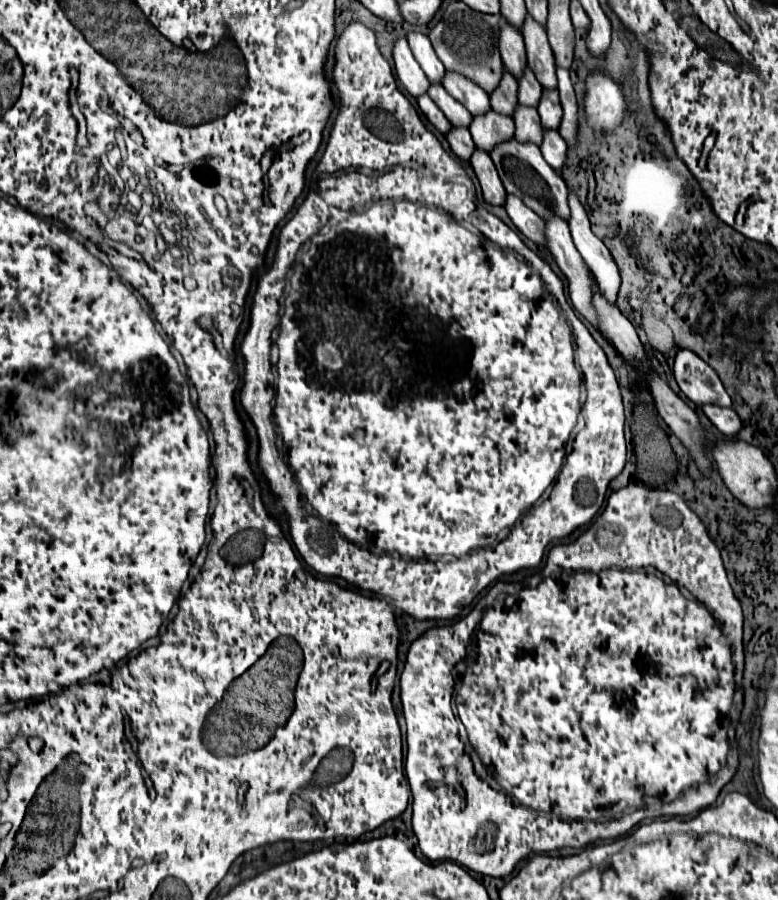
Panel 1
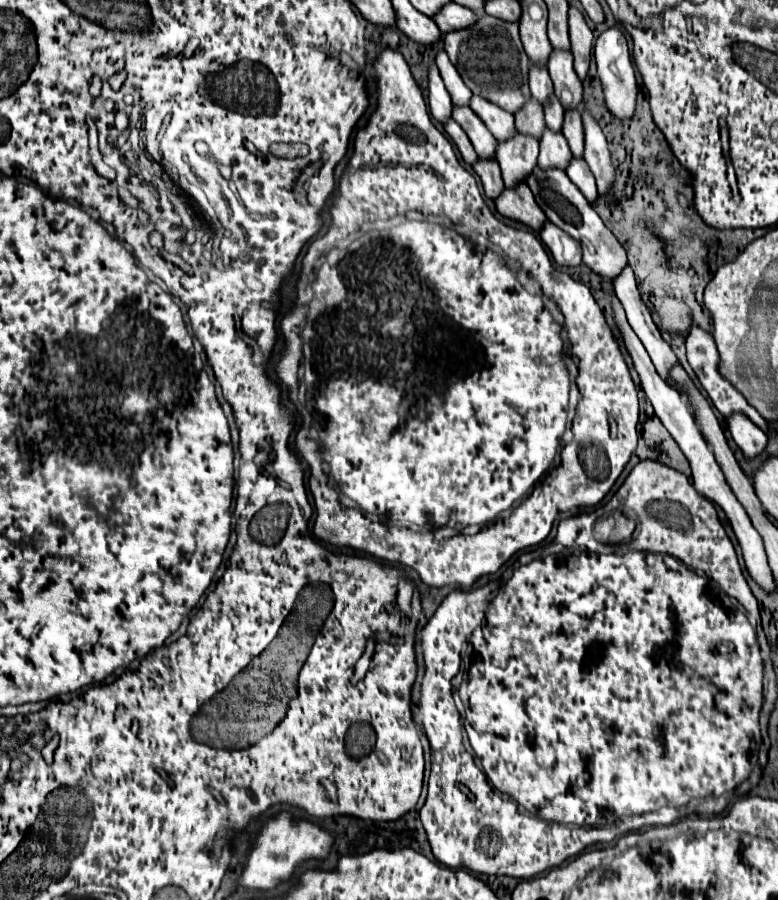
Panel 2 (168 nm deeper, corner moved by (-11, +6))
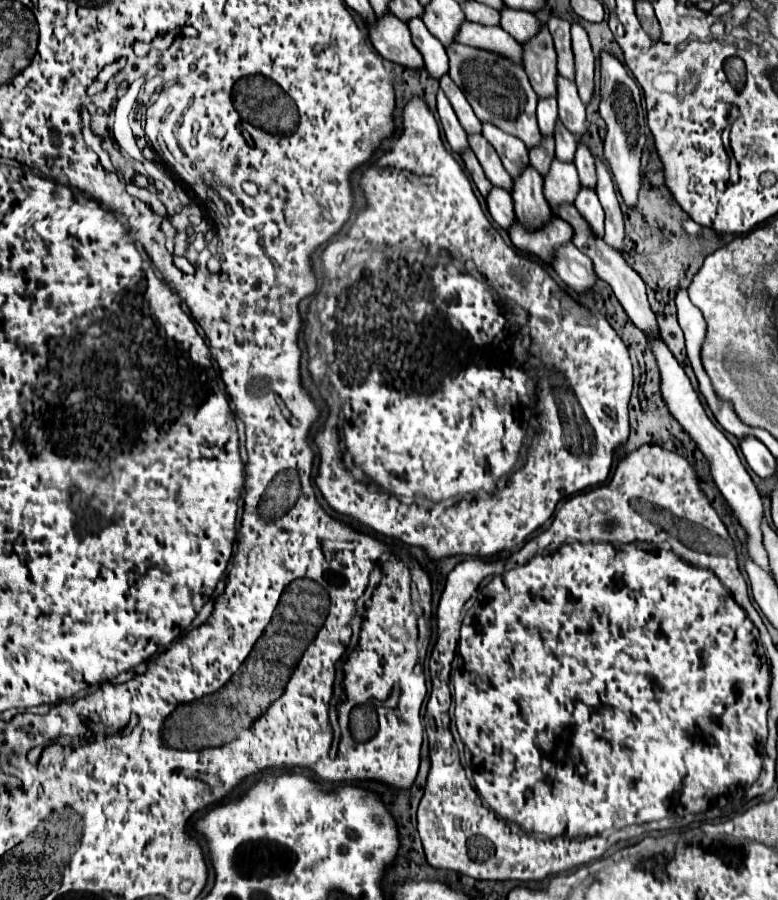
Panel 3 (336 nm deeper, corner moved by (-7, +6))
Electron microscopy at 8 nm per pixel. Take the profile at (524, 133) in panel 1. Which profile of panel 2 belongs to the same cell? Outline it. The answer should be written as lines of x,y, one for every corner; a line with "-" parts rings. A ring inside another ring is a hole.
548,126
544,128
540,136
540,156
538,156
538,166
540,168
566,168
568,160
572,158
572,152
562,136
562,132
552,132

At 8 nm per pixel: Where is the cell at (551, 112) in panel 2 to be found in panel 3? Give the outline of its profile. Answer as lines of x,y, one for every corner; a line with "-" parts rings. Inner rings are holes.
560,122
556,126
556,158
558,160
568,160
572,162
572,156
576,154
576,136
572,136
572,132
568,132

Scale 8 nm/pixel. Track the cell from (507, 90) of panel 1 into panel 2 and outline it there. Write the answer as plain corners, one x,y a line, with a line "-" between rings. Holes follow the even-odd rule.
530,98
516,114
516,128
520,128
520,132
532,134
536,138
540,138
542,130
544,130
544,114
542,114
542,104
534,98

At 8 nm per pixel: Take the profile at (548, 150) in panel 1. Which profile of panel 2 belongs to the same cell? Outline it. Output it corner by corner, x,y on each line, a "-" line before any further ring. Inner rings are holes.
572,156
570,162
568,162
568,166
566,166
566,174
584,192
584,196
586,196
588,202
596,200
596,196
598,196
596,182
594,182
594,176
592,176
588,164
584,164
584,158

